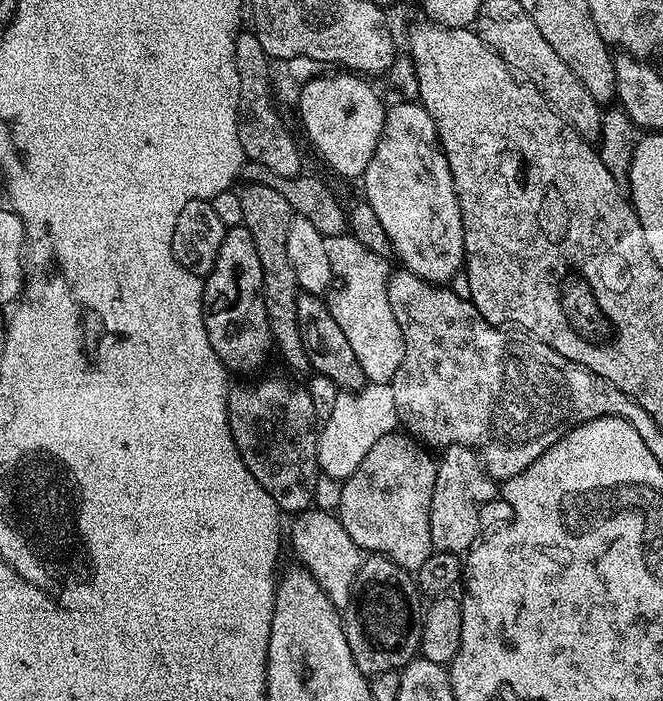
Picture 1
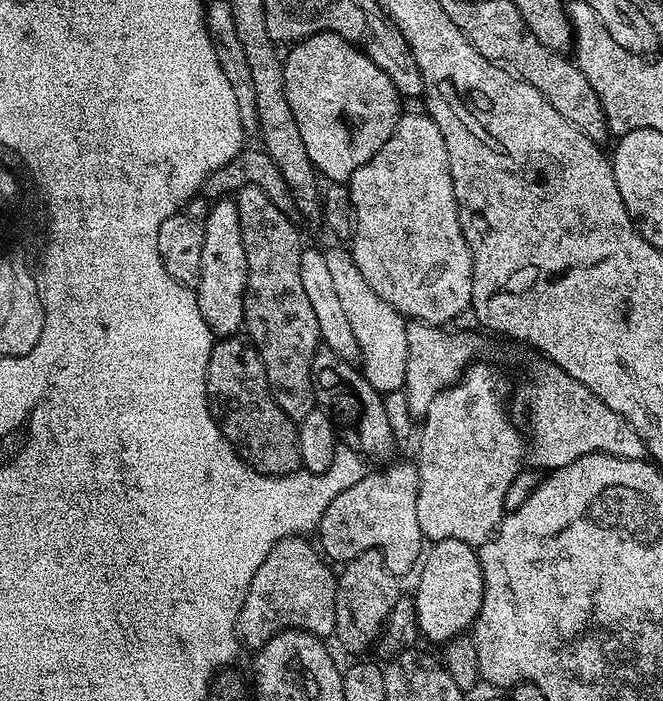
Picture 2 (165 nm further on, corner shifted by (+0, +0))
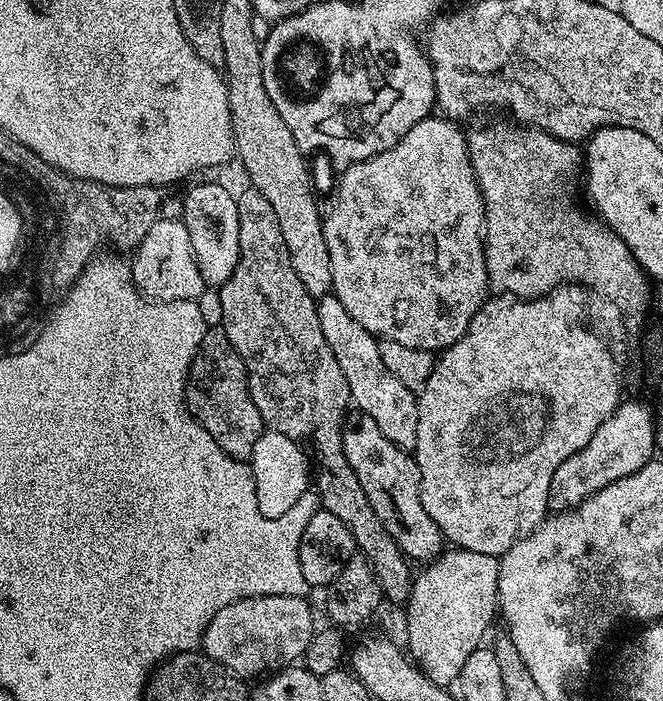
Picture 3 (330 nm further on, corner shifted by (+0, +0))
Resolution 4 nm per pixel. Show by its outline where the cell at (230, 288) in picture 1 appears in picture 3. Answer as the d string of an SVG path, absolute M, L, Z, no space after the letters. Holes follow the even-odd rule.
M196 184L184 196L182 219L194 246L194 258L204 279L205 289L218 290L238 266L238 206L236 196L220 184Z

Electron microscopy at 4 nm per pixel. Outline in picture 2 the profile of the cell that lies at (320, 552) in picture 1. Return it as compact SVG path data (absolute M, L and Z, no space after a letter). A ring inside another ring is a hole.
M289 534L266 554L266 562L254 570L254 578L250 578L250 586L246 590L246 598L240 603L240 617L236 620L236 630L241 641L244 640L258 650L270 638L279 632L289 629L309 632L311 636L328 638L336 631L336 578L337 573L331 572L329 561L318 551L317 545L311 539L300 534Z

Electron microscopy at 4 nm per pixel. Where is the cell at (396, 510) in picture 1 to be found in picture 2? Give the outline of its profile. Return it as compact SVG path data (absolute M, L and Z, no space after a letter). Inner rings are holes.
M415 463L392 464L389 468L384 468L381 472L369 471L362 482L354 482L350 490L342 490L330 506L326 506L326 514L320 516L318 525L318 548L329 561L347 562L362 554L366 550L376 548L384 555L386 566L392 572L403 574L412 567L417 567L422 556L420 544L425 543L424 535L418 526L418 474Z

